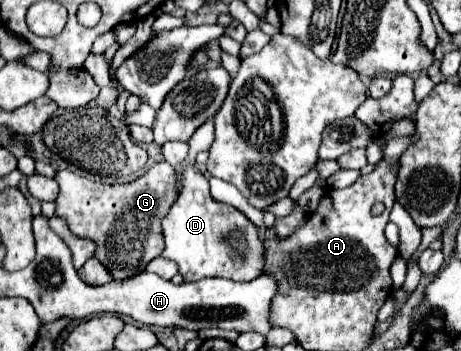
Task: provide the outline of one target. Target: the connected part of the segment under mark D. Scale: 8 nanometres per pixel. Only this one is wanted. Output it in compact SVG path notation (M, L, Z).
M188 166L182 174L182 180L186 188L182 190L182 196L170 206L170 212L162 220L162 232L166 240L166 248L162 256L166 260L174 260L180 268L180 274L184 276L184 282L196 282L208 276L216 278L230 278L236 282L250 282L264 272L264 246L262 238L258 236L258 228L234 206L222 204L212 200L210 190L208 190L208 180L200 174L196 166Z

